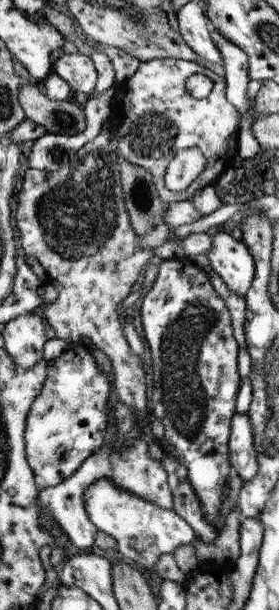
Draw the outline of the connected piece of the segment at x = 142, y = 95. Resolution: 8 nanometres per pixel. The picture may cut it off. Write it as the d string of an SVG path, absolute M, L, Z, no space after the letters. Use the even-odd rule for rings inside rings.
M170 57L142 61L134 75L120 84L111 99L110 107L111 114L108 119L111 131L118 141L120 155L124 156L128 163L142 166L152 174L158 195L166 204L173 201L192 200L196 190L211 185L217 177L227 177L232 170L236 157L240 155L237 132L242 117L239 111L228 101L225 77L217 75L212 72L211 68L207 68L203 64ZM196 73L206 75L213 81L212 91L202 99L192 97L186 89L186 80ZM180 145L197 147L206 158L206 165L202 173L186 189L170 191L165 186L166 168L170 160L176 155L176 149Z

